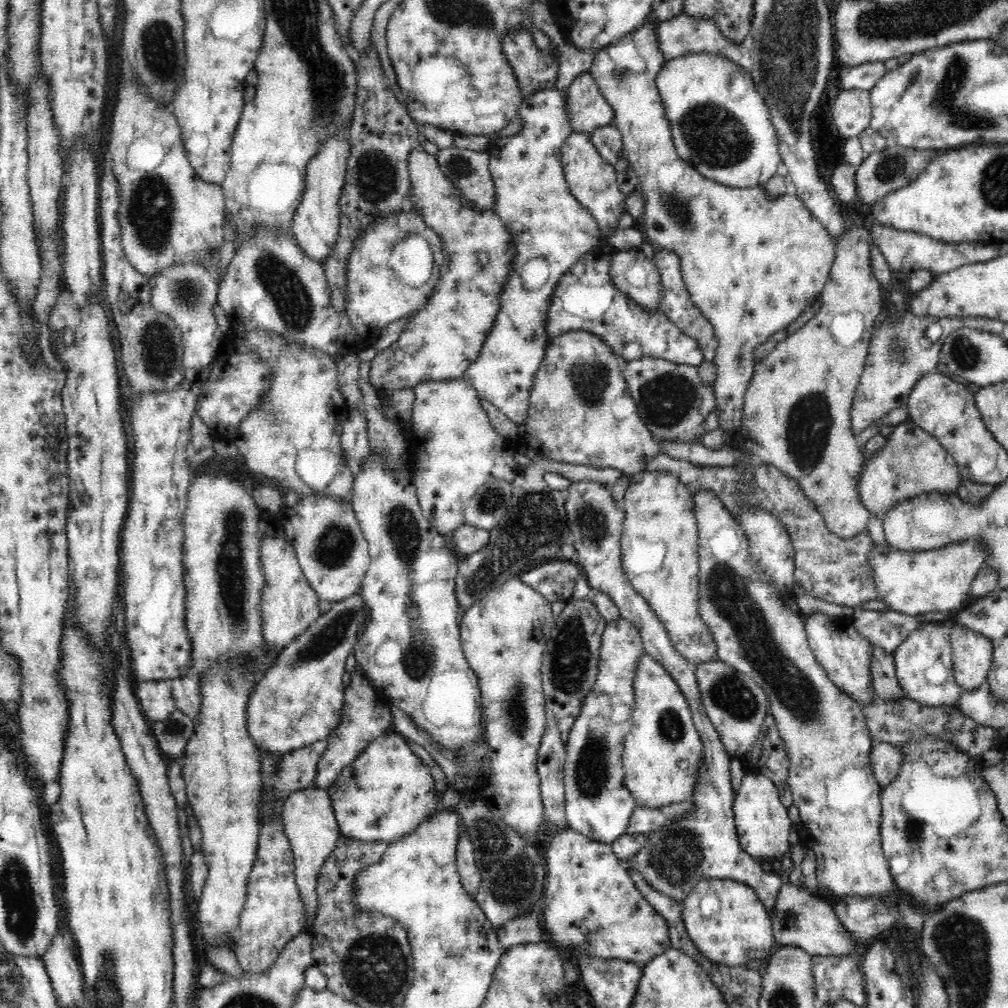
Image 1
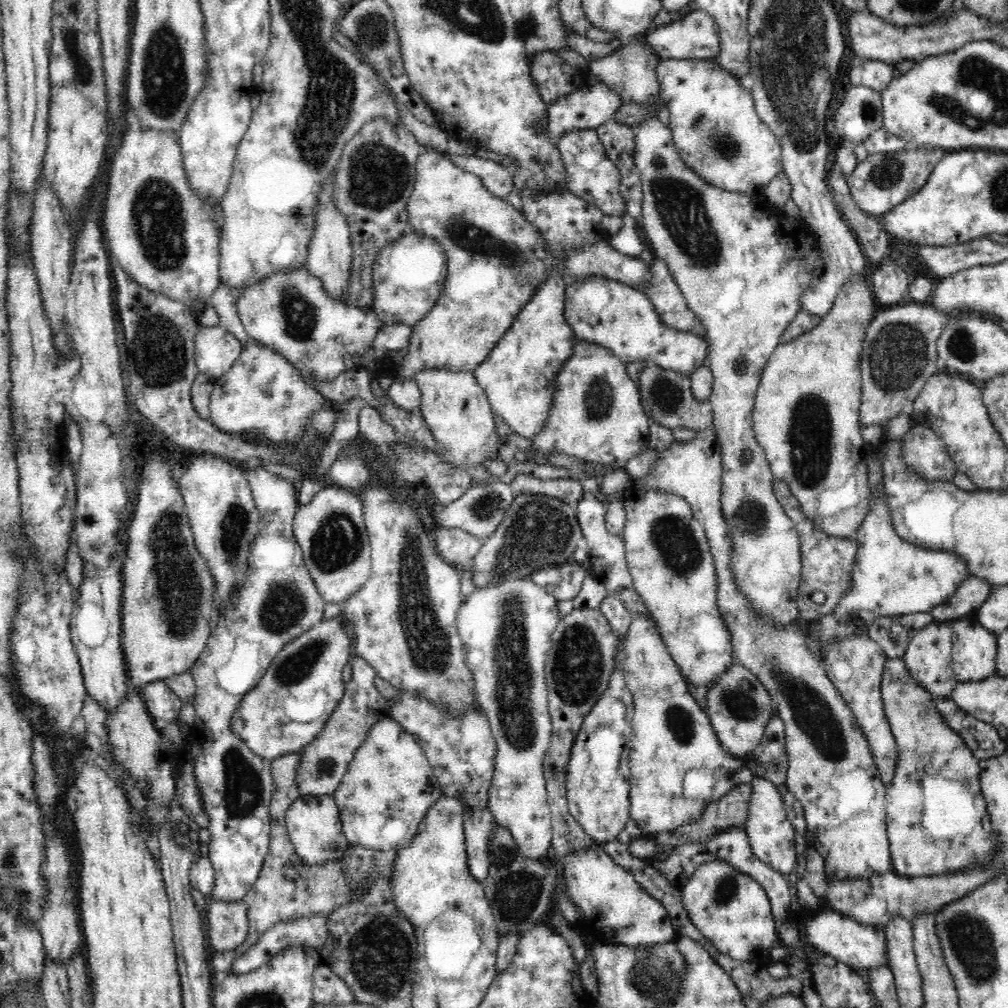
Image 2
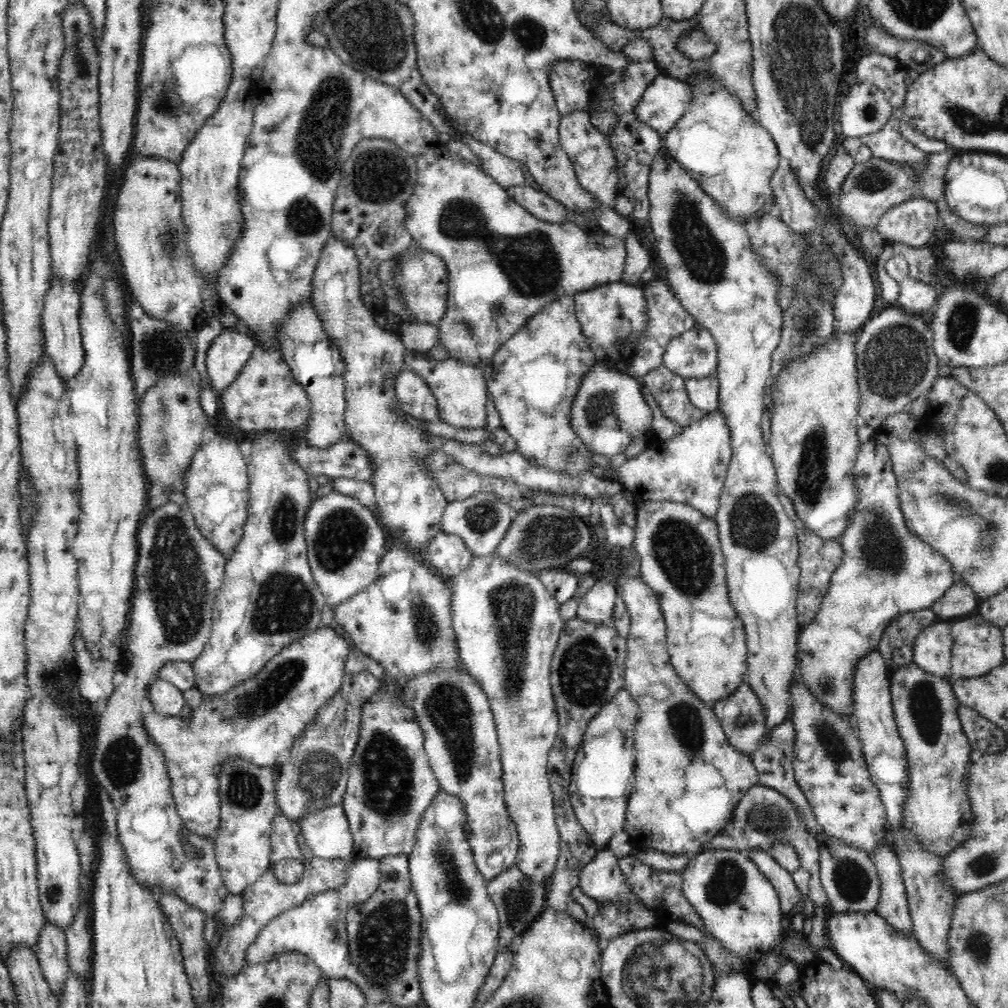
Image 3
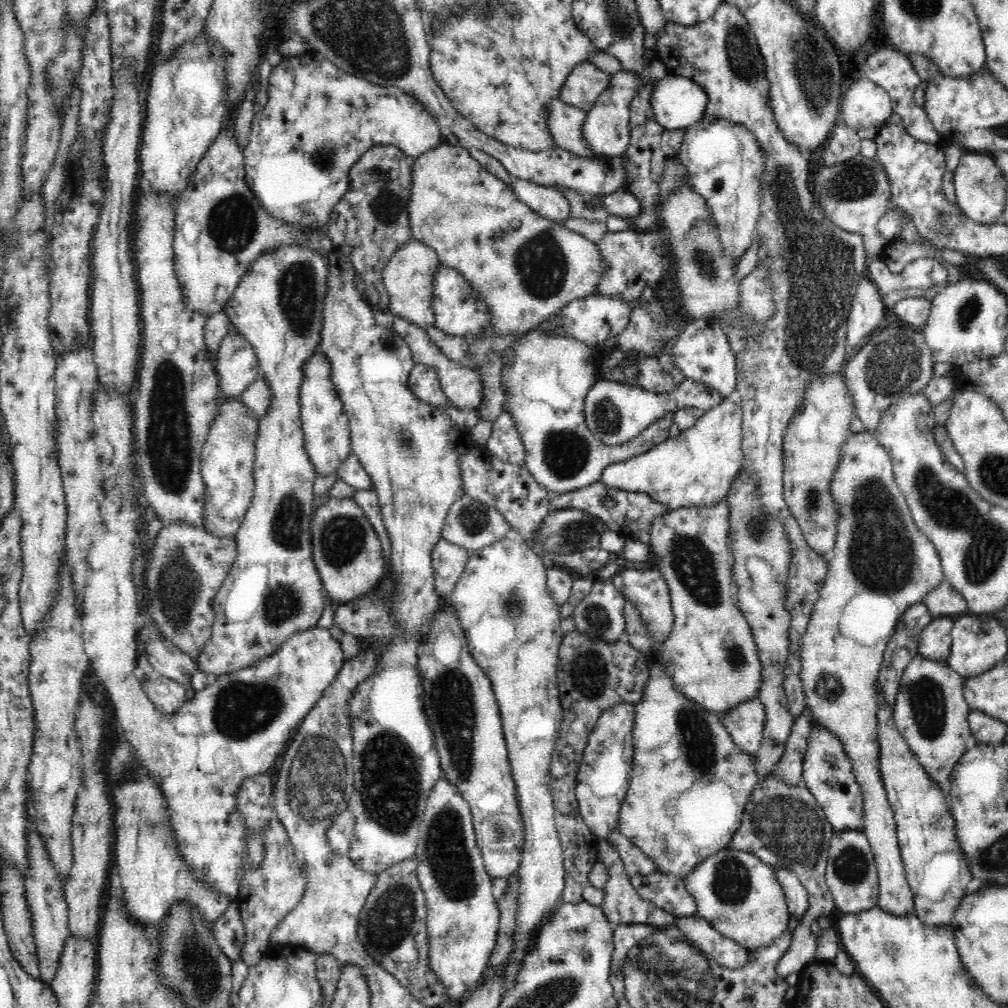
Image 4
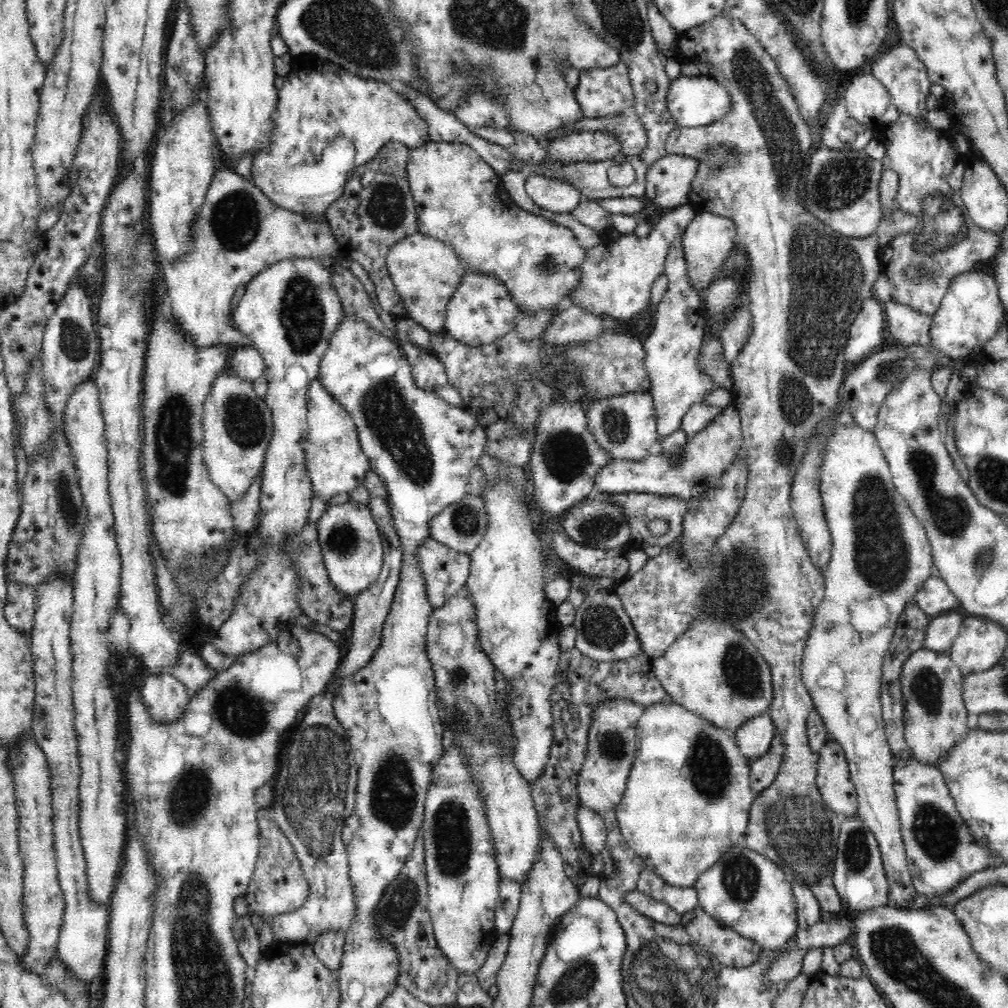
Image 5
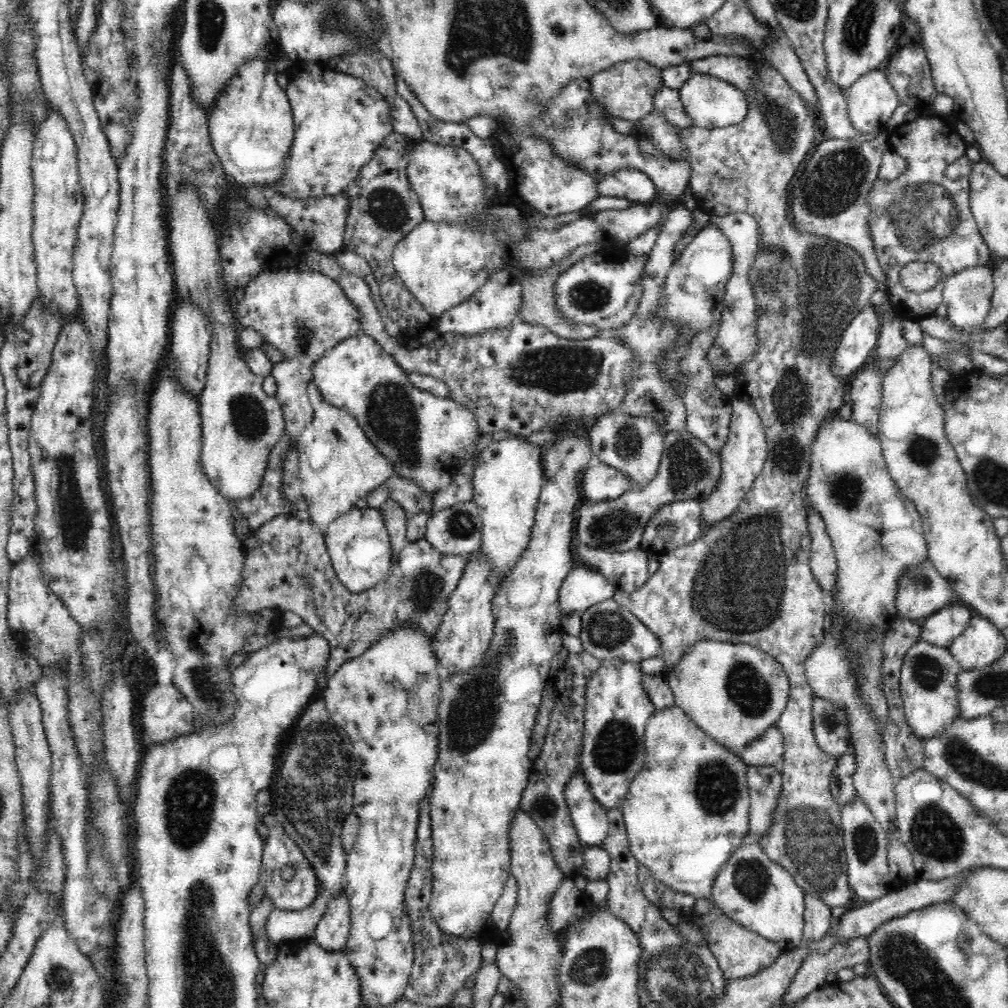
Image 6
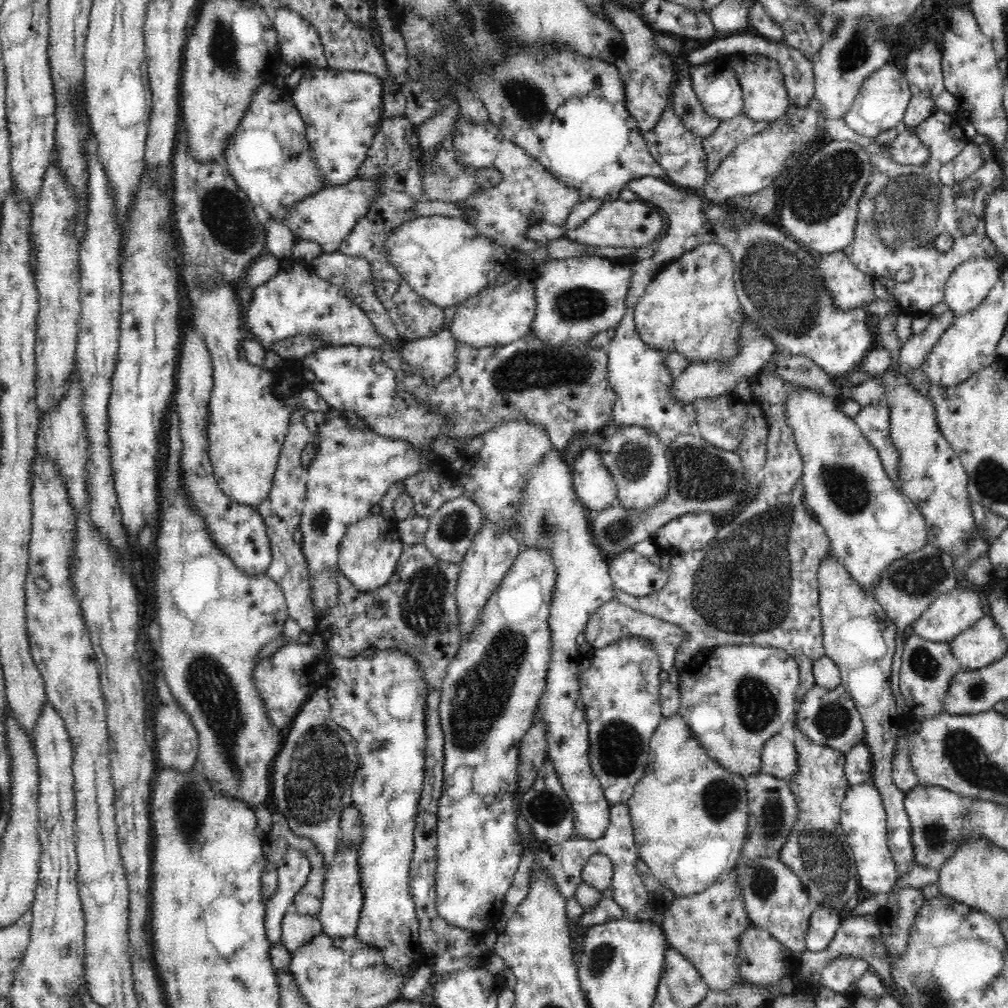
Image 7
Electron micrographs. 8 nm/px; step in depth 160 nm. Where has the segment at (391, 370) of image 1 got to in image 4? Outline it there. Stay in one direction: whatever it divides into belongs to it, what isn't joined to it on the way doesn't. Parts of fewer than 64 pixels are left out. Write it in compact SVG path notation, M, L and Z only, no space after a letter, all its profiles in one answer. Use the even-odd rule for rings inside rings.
M444 141L435 149L415 157L412 178L411 195L407 202L412 236L433 248L440 263L462 274L479 300L489 305L489 329L480 339L527 333L556 315L570 301L590 296L596 291L600 278L606 272L598 243L568 230L563 223L540 216L520 202L508 184L472 158L468 148ZM430 216L436 220L432 226L428 222Z

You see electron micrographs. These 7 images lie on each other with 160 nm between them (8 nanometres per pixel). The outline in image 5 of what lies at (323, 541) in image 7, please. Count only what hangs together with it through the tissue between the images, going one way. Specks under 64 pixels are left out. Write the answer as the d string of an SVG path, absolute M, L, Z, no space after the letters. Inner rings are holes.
M315 378L307 390L307 421L309 424L304 454L307 474L312 482L314 498L327 503L334 495L346 494L364 484L370 462L359 443L356 425L345 408Z

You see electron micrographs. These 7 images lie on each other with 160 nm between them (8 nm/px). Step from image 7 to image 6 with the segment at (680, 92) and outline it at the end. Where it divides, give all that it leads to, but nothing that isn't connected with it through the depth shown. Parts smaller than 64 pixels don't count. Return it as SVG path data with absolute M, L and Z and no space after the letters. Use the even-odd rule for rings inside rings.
M659 86L653 100L653 112L664 115L664 119L676 127L692 128L694 120L690 118L682 104L678 89Z

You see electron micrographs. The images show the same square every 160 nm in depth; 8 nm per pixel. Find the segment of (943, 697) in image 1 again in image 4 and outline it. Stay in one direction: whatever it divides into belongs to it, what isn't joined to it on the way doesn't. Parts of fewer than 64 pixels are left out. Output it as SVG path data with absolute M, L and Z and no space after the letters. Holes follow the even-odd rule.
M940 616L926 624L918 636L918 653L928 660L947 661L950 656L953 624L950 616Z

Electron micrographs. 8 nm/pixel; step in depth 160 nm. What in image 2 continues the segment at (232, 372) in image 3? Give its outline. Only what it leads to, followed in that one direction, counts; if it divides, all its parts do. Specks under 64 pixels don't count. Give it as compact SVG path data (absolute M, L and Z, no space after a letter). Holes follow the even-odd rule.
M198 321L195 330L195 363L200 374L207 375L210 378L222 376L235 360L240 356L242 344L226 329L219 327L206 327Z

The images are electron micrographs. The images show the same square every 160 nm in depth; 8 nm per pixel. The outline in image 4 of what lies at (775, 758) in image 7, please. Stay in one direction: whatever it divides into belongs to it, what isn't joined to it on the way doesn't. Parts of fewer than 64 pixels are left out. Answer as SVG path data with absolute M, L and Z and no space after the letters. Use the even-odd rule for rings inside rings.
M750 699L738 703L735 715L724 713L720 717L735 745L740 750L755 756L763 742L766 720L765 708L760 699Z

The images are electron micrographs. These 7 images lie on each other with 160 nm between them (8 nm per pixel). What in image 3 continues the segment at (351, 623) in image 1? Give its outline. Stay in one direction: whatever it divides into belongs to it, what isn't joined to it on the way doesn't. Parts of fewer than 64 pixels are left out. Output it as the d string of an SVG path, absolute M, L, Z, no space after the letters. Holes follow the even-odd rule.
M334 625L321 626L309 632L304 638L287 644L250 680L234 686L230 692L222 696L203 700L196 710L192 709L193 717L190 720L191 726L188 728L180 725L178 716L160 716L154 710L148 697L143 701L141 709L144 730L148 731L150 739L164 753L168 778L172 781L173 799L184 828L190 830L191 833L215 839L220 824L221 800L217 773L220 772L221 764L230 757L240 757L251 759L252 763L261 767L274 766L278 754L292 748L295 741L303 734L302 732L314 722L319 710L324 708L326 702L340 690L350 652L349 642L347 636ZM304 694L306 694L306 700L310 700L310 704L302 712L296 712L296 709L290 706L290 702L298 696L304 700Z

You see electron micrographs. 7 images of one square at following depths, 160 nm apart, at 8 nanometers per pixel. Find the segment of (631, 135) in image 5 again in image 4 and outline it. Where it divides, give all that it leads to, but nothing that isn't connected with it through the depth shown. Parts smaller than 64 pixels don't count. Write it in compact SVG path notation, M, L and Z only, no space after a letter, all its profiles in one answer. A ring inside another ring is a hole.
M589 61L577 64L559 90L559 99L588 113L600 93L609 87L612 75Z

